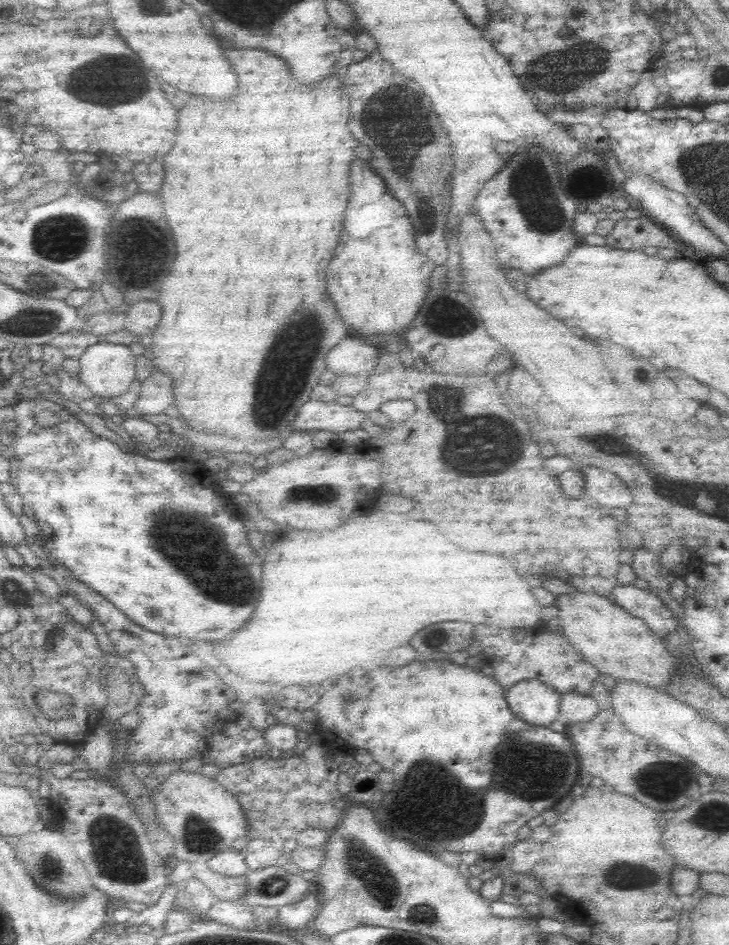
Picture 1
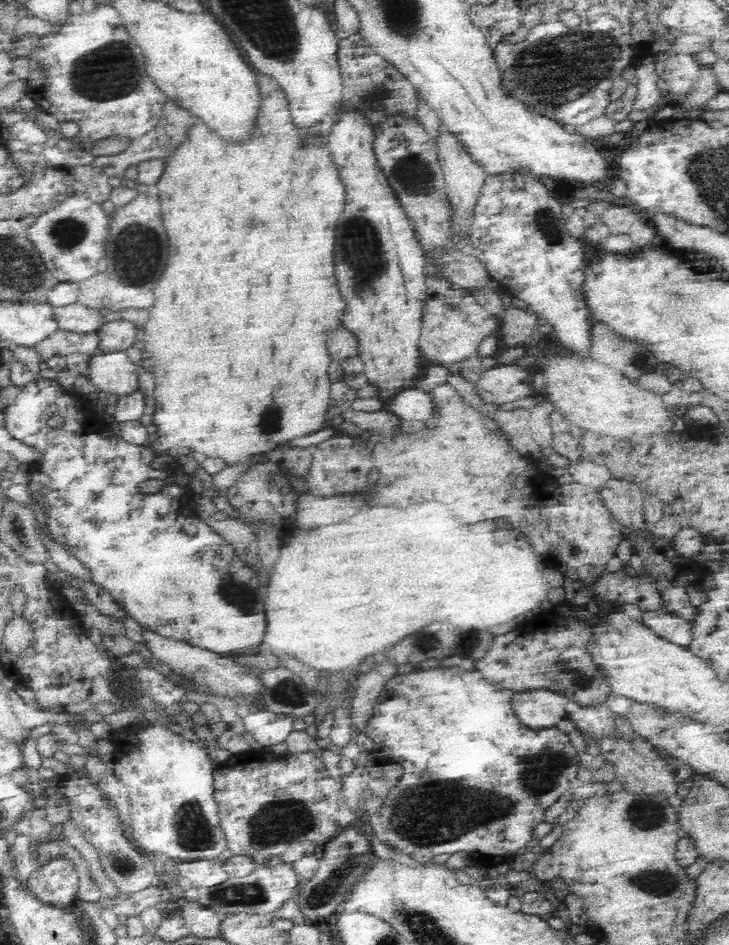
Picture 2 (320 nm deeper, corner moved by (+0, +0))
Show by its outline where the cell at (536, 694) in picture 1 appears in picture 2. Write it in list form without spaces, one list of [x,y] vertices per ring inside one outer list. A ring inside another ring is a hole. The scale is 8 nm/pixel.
[[[528,690],[512,696],[512,708],[524,726],[540,730],[566,726],[570,700],[550,690]]]

